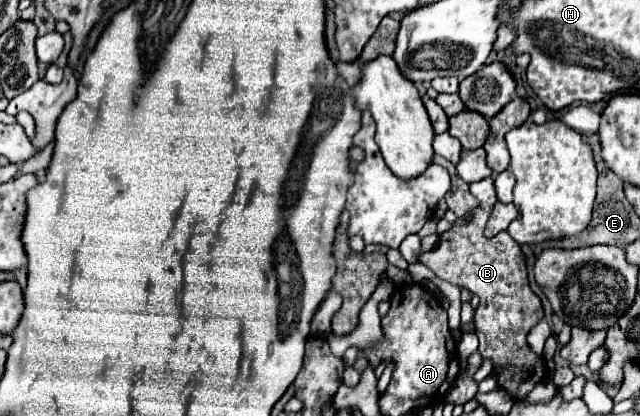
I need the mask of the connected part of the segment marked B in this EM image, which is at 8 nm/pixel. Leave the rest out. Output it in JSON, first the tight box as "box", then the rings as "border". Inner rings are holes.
{"box":[420,206,546,400],"border":[[[480,206],[470,210],[468,216],[470,220],[466,224],[454,224],[450,230],[442,232],[438,246],[432,252],[422,254],[420,262],[438,278],[478,294],[480,304],[474,314],[474,324],[480,340],[480,354],[494,362],[498,384],[508,390],[512,398],[521,400],[528,390],[526,384],[530,384],[532,390],[536,382],[546,378],[544,360],[536,356],[526,342],[532,326],[544,318],[544,308],[528,284],[526,258],[520,244],[516,244],[508,232],[486,238],[482,232],[490,214]]]}

